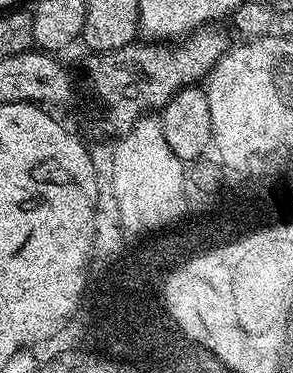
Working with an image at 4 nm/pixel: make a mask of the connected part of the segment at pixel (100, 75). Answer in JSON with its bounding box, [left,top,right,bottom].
[83,25,229,132]

